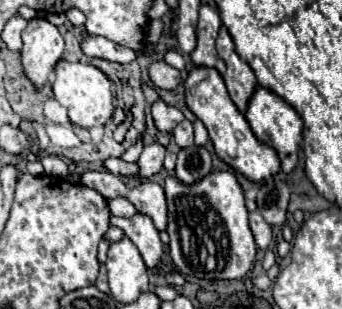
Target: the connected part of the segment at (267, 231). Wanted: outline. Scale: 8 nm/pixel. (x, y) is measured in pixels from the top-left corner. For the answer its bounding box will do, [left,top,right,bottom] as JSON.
[249,212,273,250]

